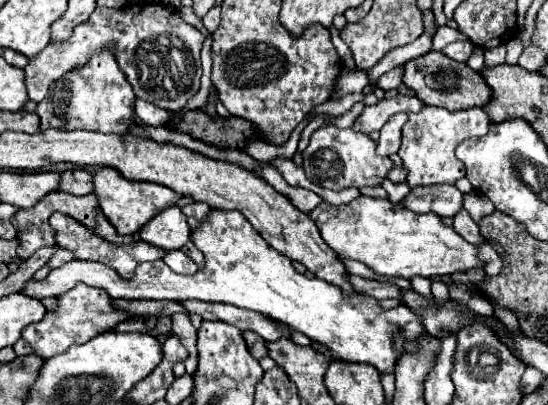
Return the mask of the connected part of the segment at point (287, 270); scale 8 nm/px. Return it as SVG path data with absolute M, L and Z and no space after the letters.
M209 210L199 228L191 232L191 242L203 252L205 268L197 274L176 274L162 259L143 262L137 266L131 280L123 280L115 270L99 262L67 262L61 268L49 272L41 282L29 280L21 294L31 298L59 296L71 290L75 284L85 282L87 286L103 288L111 298L125 300L203 300L203 302L223 302L239 308L255 310L265 316L271 316L277 322L291 326L297 332L303 332L311 340L327 346L337 360L347 362L365 362L373 364L381 374L393 372L397 354L393 350L393 332L401 330L405 340L413 340L423 334L423 318L411 308L399 304L393 310L381 312L375 298L355 294L343 298L341 288L333 286L319 278L307 278L299 274L291 260L271 248L259 232L247 222L237 210Z

